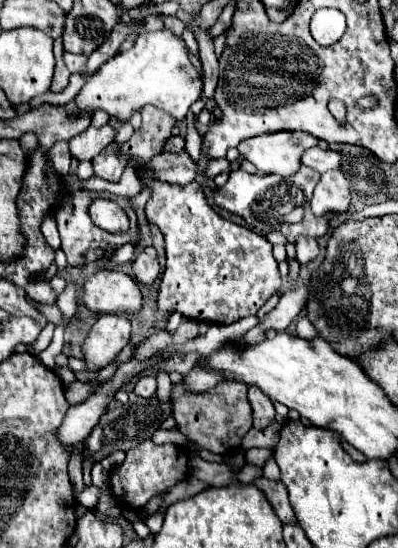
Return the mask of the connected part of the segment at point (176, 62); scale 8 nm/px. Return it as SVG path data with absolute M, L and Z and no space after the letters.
M160 30L142 34L130 50L118 52L104 66L100 66L86 80L74 98L74 104L76 112L94 114L96 110L104 110L118 122L130 122L132 114L140 112L146 104L152 104L182 120L188 114L190 106L200 98L200 94L202 80L188 60L184 40L176 38L170 30Z

